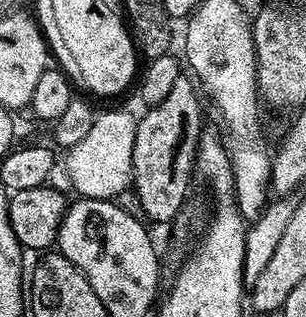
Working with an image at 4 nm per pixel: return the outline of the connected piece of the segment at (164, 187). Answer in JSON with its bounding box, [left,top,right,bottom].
[132,77,204,223]

